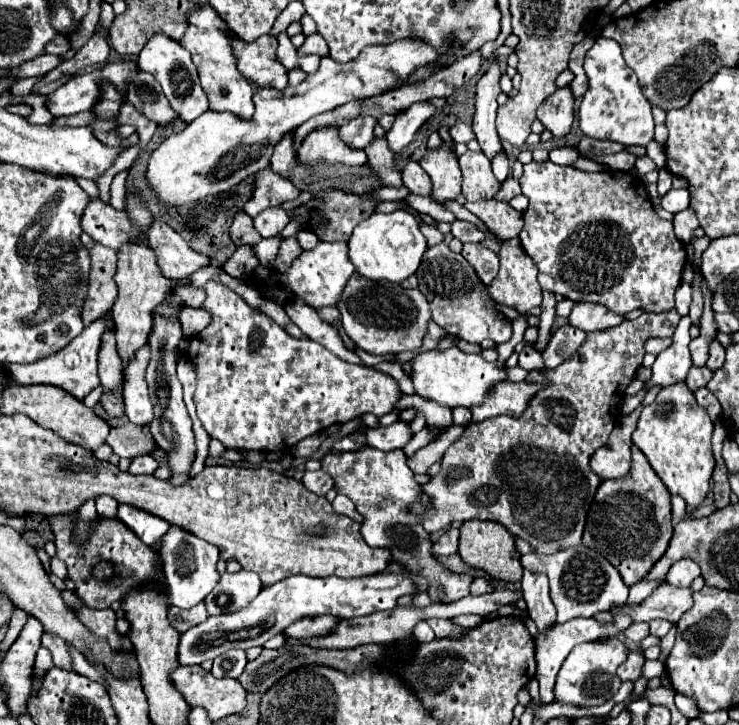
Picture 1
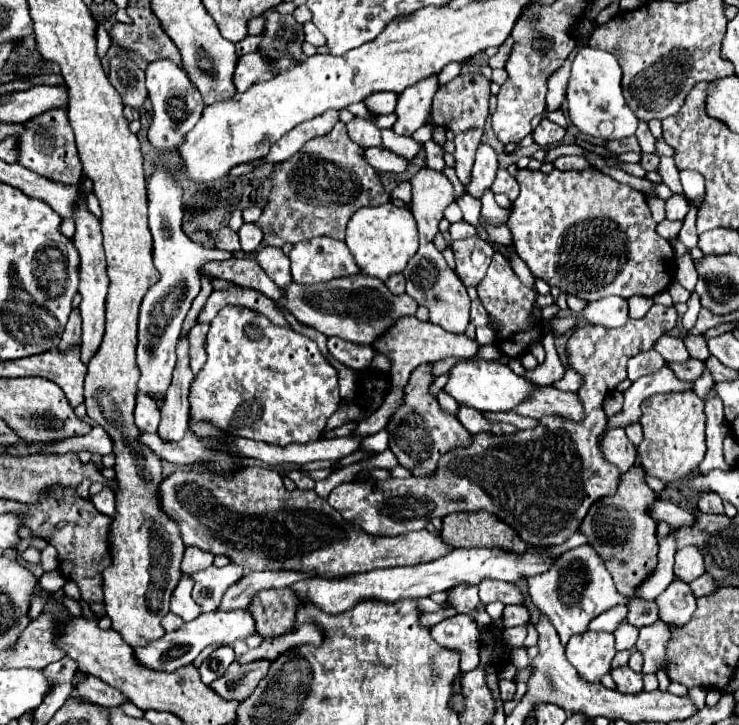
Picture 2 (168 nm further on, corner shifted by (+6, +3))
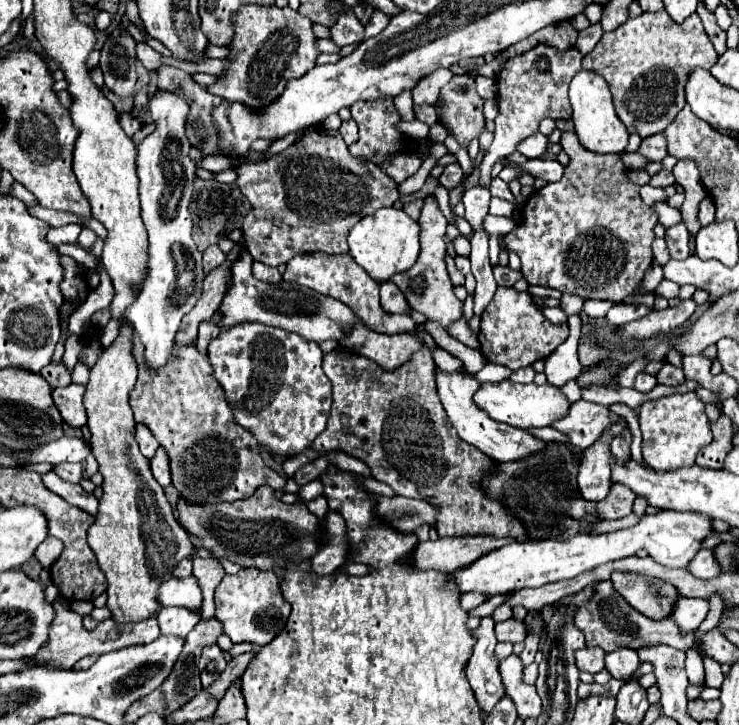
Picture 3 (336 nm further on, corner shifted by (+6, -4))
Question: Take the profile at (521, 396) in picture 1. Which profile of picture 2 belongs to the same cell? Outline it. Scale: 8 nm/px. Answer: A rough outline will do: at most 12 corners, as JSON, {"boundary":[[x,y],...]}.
{"boundary":[[535,386],[511,412],[529,418],[555,414],[583,420],[579,398]]}

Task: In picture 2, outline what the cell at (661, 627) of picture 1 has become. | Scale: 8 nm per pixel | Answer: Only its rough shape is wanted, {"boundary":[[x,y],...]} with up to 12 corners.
{"boundary":[[661,620],[641,626],[635,648],[643,674],[665,668],[669,626]]}

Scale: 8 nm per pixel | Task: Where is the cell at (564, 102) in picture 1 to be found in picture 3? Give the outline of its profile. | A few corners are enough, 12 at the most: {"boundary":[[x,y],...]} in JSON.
{"boundary":[[545,135],[523,139],[517,151],[527,159],[543,157],[547,149]]}

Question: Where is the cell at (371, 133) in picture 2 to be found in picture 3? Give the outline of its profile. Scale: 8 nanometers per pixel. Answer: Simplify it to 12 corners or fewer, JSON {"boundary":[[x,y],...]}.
{"boundary":[[353,119],[343,121],[339,133],[347,145],[359,137]]}

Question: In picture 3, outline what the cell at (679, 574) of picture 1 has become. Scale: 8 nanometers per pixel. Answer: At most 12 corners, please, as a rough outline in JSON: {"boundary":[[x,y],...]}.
{"boundary":[[701,549],[689,565],[699,579],[711,579],[721,567],[711,549]]}

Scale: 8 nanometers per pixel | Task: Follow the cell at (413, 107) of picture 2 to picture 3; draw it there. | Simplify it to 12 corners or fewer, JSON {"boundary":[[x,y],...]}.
{"boundary":[[449,69],[429,73],[413,87],[413,103],[435,105]]}

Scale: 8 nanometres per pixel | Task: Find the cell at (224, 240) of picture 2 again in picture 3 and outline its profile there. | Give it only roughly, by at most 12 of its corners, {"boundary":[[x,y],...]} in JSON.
{"boundary":[[217,245],[203,253],[203,273],[221,265],[227,255]]}

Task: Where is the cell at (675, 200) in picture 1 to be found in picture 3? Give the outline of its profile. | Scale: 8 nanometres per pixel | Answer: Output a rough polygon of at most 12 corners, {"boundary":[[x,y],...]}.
{"boundary":[[683,223],[667,229],[673,259],[689,257],[689,233]]}

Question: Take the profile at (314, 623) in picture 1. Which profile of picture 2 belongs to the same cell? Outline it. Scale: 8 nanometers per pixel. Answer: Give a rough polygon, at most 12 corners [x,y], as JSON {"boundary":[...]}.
{"boundary":[[263,590],[251,600],[257,632],[291,632],[301,598]]}

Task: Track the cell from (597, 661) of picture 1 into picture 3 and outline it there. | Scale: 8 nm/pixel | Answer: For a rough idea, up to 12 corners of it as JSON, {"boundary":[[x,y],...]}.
{"boundary":[[583,647],[577,667],[591,675],[603,671],[605,651]]}

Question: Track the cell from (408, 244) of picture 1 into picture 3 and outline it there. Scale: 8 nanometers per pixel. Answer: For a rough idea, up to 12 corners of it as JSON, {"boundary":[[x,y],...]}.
{"boundary":[[379,209],[349,233],[349,253],[375,281],[415,265],[419,223]]}

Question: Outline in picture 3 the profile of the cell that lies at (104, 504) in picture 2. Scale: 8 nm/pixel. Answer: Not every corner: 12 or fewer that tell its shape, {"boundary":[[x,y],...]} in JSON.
{"boundary":[[53,471],[41,475],[49,491],[67,503],[97,513],[99,501],[81,485],[67,483]]}

